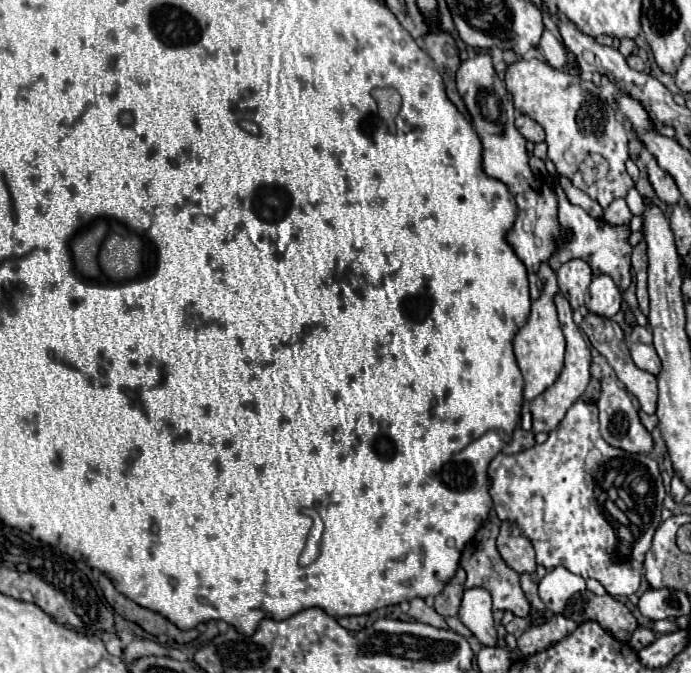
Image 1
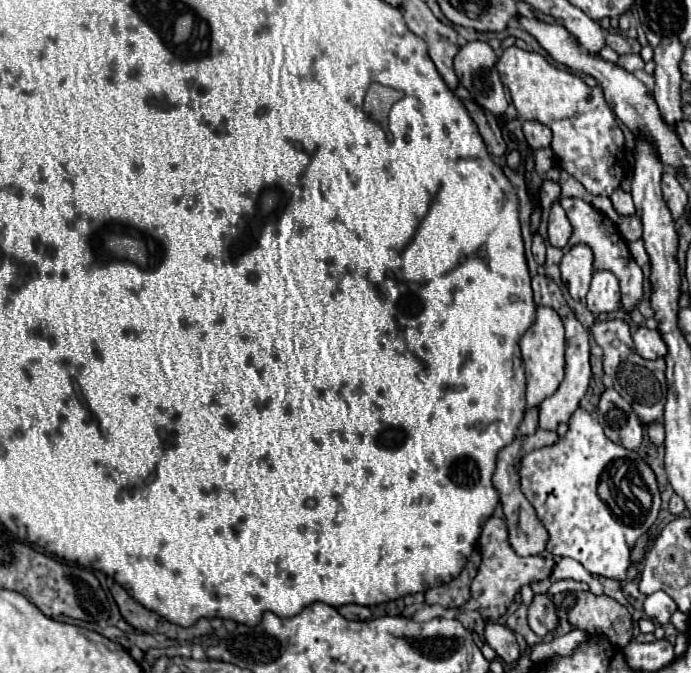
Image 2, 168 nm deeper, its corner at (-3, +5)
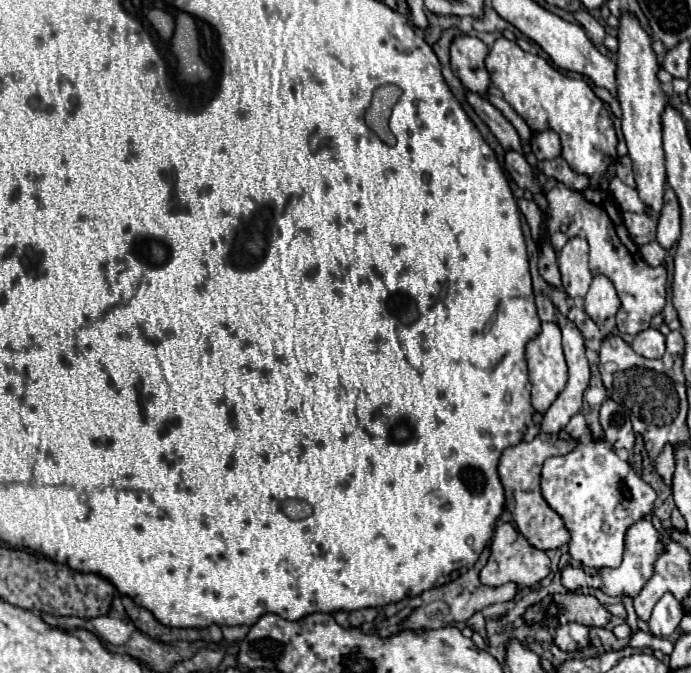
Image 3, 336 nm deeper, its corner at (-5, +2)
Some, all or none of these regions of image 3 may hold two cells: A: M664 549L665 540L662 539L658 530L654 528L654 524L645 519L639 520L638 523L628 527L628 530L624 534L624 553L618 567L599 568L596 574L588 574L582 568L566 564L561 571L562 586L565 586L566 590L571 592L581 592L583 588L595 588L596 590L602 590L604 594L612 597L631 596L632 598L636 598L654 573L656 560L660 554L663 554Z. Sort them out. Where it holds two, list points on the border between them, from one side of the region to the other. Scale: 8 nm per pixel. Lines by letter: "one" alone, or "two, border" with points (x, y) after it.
A: one

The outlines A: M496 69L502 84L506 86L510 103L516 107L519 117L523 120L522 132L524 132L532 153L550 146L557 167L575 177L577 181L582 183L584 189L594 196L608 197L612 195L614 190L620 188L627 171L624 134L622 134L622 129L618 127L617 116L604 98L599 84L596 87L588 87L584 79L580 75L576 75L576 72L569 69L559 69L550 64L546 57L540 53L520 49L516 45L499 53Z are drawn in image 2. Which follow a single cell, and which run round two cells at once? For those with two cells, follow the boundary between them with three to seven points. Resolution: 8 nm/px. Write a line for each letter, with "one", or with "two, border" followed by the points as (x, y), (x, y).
A: two, border (523, 120), (535, 119), (544, 124), (552, 134), (550, 145)

